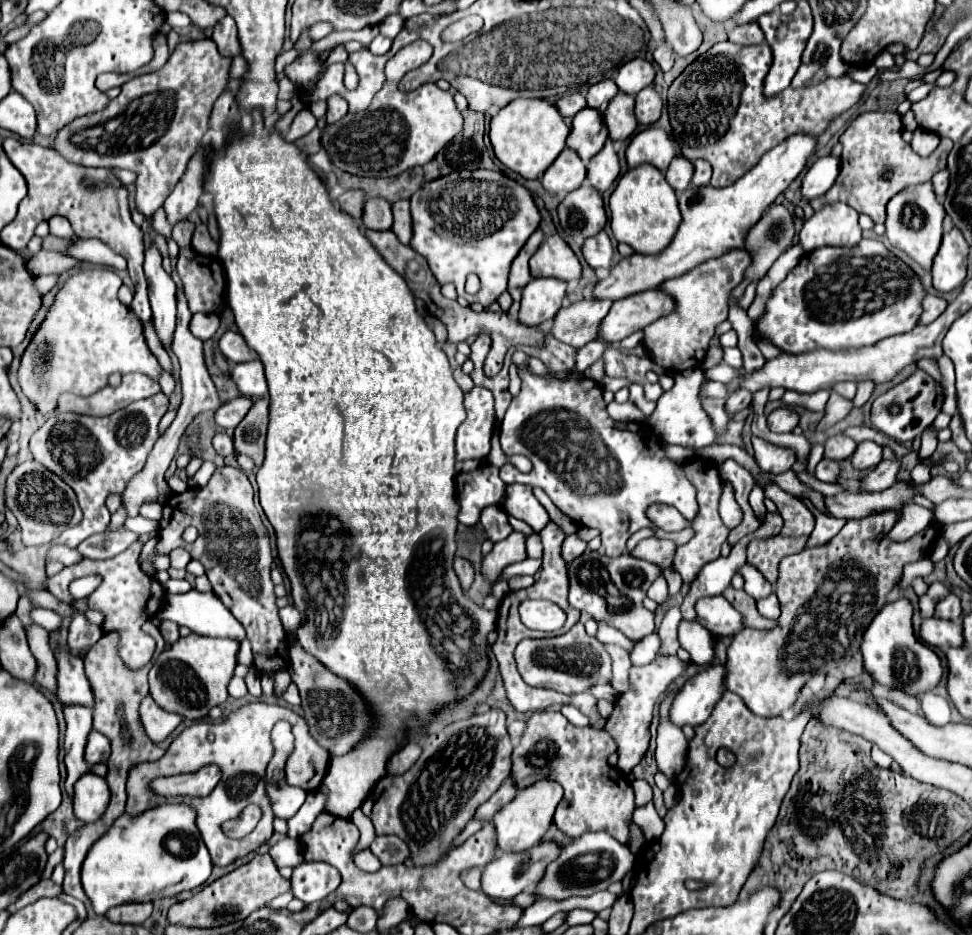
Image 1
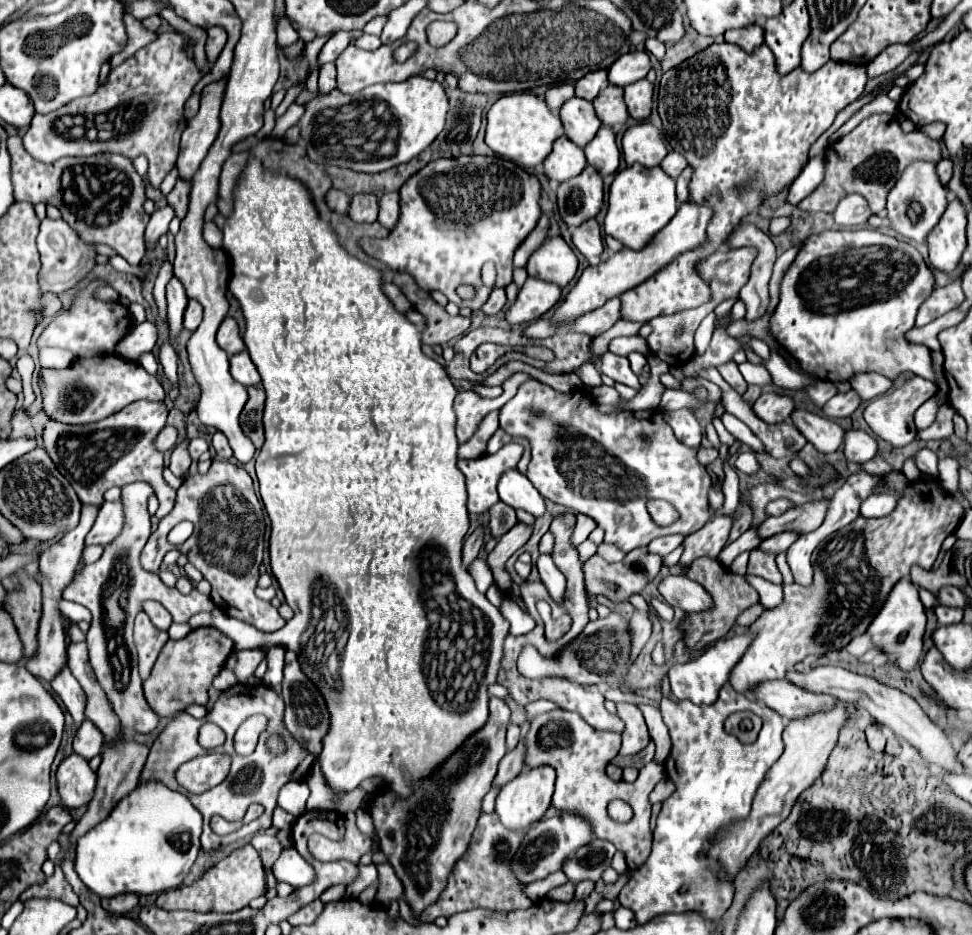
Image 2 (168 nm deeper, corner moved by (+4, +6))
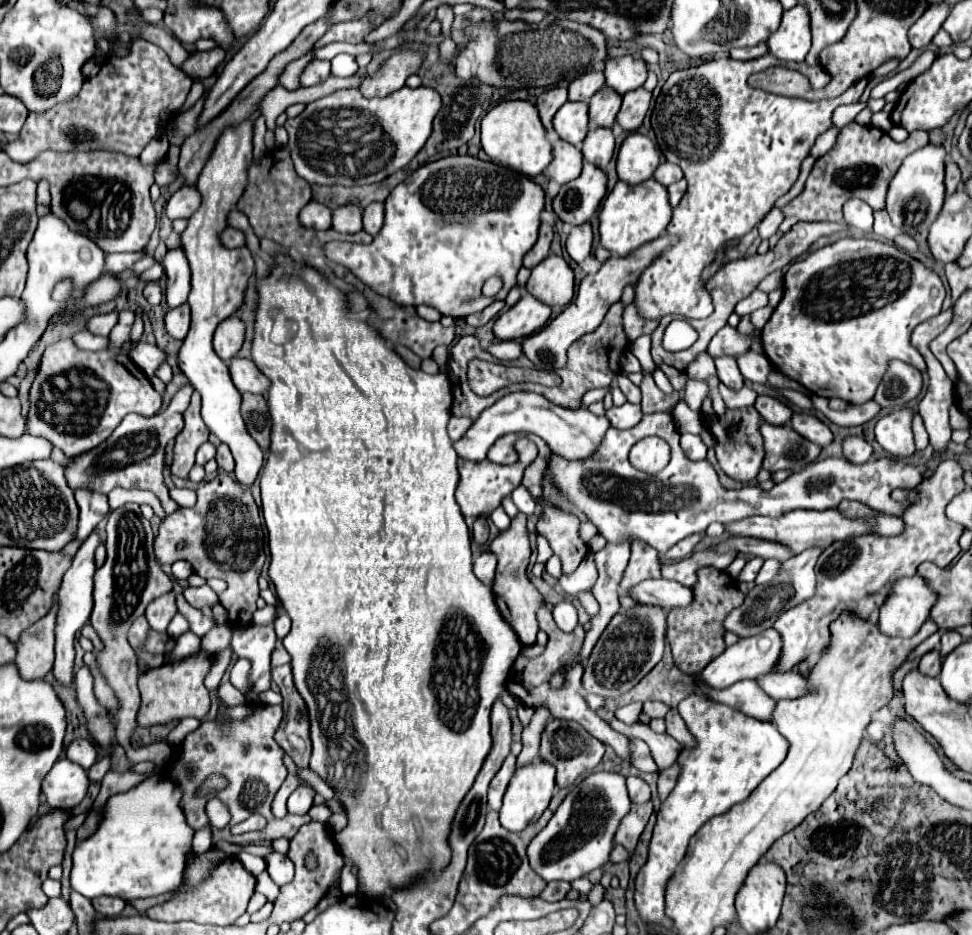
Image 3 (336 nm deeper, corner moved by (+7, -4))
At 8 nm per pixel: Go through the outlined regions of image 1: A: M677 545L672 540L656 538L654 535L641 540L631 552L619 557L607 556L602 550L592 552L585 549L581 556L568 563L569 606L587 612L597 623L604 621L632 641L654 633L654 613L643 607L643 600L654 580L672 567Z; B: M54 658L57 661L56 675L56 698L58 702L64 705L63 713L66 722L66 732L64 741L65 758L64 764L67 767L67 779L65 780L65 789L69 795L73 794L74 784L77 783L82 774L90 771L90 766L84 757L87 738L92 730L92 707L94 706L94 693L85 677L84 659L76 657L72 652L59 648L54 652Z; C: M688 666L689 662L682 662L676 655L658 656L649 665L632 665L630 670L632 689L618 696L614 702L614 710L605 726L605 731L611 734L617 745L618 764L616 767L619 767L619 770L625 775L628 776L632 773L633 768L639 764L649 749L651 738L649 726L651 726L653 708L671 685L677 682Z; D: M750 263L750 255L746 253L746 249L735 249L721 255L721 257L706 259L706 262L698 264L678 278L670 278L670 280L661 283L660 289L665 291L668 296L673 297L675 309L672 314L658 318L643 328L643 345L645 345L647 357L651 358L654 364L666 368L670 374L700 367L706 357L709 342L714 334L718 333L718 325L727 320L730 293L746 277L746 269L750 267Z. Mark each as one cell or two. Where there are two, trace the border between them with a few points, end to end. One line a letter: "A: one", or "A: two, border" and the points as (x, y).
A: two, border (628, 552), (639, 558), (652, 561), (663, 571)
B: two, border (64, 705), (79, 704), (91, 707)
C: one
D: one

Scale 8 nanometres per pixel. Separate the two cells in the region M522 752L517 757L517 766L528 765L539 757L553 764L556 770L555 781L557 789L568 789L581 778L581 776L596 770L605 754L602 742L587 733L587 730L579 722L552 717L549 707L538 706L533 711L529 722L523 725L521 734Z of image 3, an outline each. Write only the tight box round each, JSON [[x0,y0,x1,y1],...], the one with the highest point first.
[[517,705,551,766],[539,717,605,789]]

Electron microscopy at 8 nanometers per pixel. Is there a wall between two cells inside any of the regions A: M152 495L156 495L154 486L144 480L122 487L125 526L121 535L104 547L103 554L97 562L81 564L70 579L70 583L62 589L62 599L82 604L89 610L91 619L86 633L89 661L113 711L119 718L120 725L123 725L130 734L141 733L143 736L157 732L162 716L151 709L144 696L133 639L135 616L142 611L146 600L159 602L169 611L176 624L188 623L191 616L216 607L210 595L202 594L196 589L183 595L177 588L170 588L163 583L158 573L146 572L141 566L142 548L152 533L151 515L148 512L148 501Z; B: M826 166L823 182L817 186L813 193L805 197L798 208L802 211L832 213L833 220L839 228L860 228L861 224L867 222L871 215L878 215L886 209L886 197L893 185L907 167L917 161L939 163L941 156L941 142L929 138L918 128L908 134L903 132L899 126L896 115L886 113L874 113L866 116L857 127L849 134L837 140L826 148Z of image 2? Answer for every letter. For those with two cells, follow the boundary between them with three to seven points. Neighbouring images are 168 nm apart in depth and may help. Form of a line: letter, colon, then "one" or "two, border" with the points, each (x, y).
A: one
B: two, border (832, 212), (836, 204), (845, 195), (855, 192), (864, 199), (872, 213)

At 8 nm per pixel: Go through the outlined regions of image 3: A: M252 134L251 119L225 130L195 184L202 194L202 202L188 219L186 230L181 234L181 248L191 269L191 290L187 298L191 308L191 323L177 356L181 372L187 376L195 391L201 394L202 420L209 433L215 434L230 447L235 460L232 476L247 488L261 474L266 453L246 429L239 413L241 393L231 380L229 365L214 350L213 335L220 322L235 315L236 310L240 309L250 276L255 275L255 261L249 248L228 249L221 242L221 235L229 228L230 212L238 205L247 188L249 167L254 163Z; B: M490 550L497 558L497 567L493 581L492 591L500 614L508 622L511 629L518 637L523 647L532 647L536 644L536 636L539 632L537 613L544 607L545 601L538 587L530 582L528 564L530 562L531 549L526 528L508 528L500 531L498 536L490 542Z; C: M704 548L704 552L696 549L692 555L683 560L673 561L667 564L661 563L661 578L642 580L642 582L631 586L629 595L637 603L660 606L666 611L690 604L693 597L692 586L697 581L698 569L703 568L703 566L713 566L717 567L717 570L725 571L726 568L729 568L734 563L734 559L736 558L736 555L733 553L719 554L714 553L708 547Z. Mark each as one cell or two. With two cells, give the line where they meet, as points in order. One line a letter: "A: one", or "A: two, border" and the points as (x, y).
A: one
B: one
C: two, border (661, 578), (673, 579), (691, 589)

